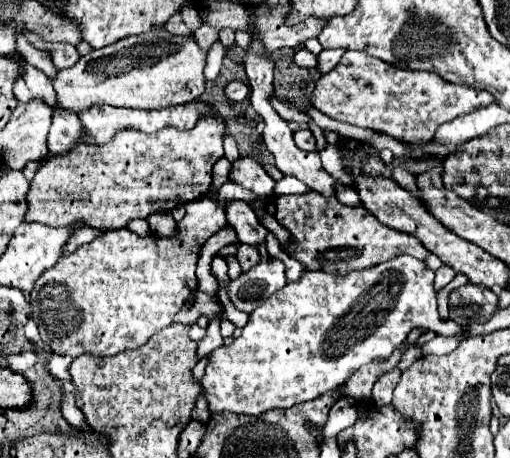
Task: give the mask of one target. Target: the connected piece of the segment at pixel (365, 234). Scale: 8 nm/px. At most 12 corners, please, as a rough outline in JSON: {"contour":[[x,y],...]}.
{"contour":[[282,195],[282,249],[312,271],[368,269],[416,237],[336,197]]}

